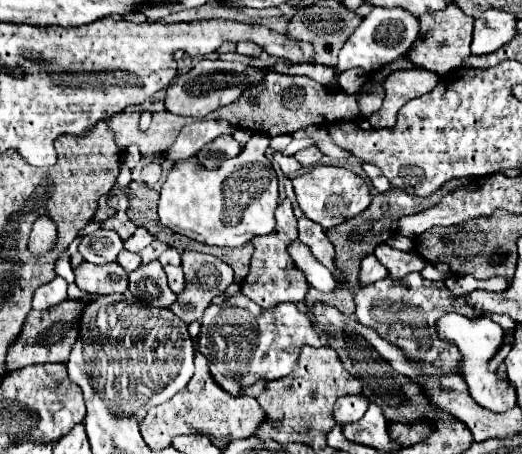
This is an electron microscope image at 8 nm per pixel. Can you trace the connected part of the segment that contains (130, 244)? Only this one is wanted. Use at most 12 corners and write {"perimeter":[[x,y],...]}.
{"perimeter":[[145,229],[137,231],[125,241],[127,251],[145,249],[153,237]]}

